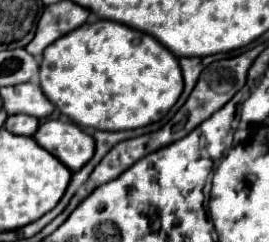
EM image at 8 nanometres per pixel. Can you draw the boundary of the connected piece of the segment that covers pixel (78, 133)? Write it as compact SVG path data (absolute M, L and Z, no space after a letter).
M45 121L39 125L33 139L51 155L55 155L69 171L79 171L95 153L95 141L75 123Z

